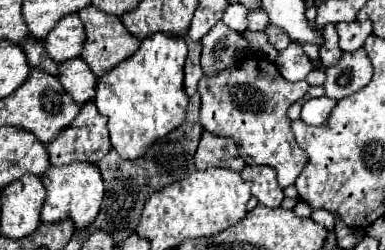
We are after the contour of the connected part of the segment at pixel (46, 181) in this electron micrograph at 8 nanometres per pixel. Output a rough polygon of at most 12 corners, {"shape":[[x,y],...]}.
{"shape":[[89,162],[51,164],[41,176],[41,220],[95,220],[105,192]]}

